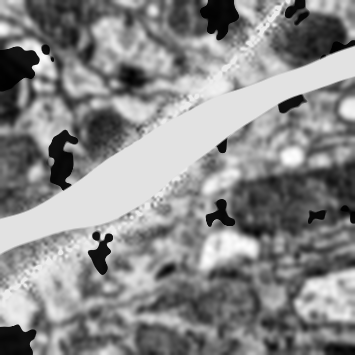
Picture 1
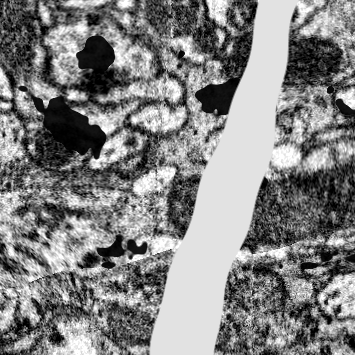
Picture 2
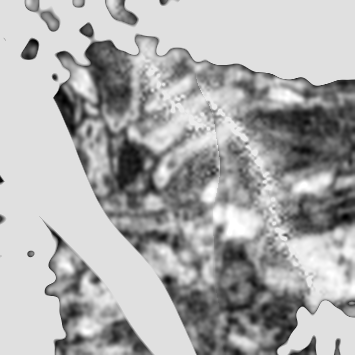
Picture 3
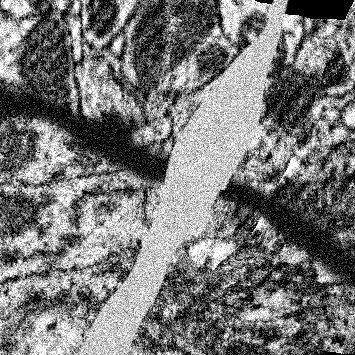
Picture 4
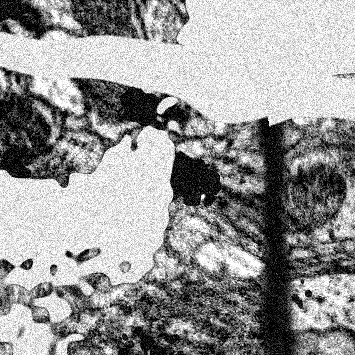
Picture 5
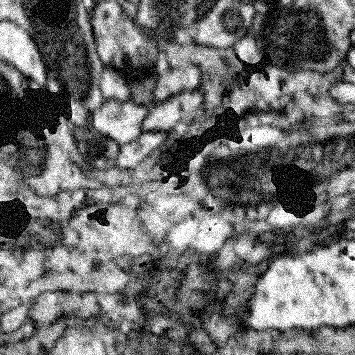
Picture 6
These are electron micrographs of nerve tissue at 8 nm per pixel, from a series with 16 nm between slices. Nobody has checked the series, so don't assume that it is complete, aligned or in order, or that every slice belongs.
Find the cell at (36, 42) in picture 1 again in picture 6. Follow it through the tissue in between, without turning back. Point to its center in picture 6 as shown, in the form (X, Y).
(6, 40)

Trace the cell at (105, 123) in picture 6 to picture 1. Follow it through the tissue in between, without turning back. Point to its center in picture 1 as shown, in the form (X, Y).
(136, 111)

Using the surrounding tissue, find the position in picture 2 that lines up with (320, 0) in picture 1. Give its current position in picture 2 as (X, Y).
(316, 27)

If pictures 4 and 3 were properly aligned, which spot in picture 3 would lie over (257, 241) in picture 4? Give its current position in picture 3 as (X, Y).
(243, 251)

